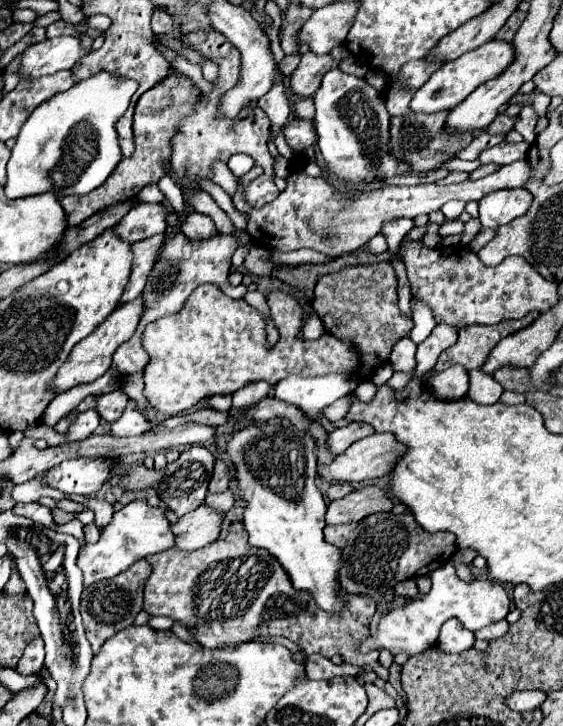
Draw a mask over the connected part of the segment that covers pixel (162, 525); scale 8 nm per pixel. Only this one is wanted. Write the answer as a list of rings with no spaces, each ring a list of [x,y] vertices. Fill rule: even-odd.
[[[138,497],[114,513],[112,521],[102,529],[96,543],[86,543],[78,555],[78,567],[84,571],[84,585],[98,583],[102,579],[112,579],[118,573],[128,571],[128,567],[148,555],[166,551],[174,547],[172,523],[166,519],[168,507],[152,507],[146,497]]]

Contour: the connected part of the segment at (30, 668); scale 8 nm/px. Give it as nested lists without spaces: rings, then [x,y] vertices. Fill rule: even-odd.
[[[38,637],[26,647],[22,659],[16,665],[16,671],[22,675],[34,675],[36,671],[42,669],[42,663],[44,663],[44,641]]]

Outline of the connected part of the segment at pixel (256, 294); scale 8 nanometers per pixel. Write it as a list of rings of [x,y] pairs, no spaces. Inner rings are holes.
[[[248,291],[248,293],[246,293],[246,297],[244,297],[244,301],[246,301],[246,303],[250,303],[252,307],[260,309],[262,313],[266,313],[266,311],[268,311],[268,307],[266,307],[266,297],[264,297],[260,291]]]

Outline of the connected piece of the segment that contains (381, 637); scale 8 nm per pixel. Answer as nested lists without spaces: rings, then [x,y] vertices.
[[[444,565],[432,573],[430,593],[426,597],[418,595],[404,607],[394,609],[388,615],[384,615],[378,625],[378,633],[374,637],[370,635],[368,639],[362,641],[360,653],[368,653],[372,649],[388,649],[392,655],[398,655],[402,651],[416,655],[416,653],[436,645],[440,625],[450,617],[456,617],[466,629],[478,631],[494,621],[504,619],[508,615],[508,611],[510,611],[510,597],[500,583],[488,581],[488,579],[484,579],[484,581],[476,579],[474,583],[464,583],[458,579],[456,569],[452,565]]]

